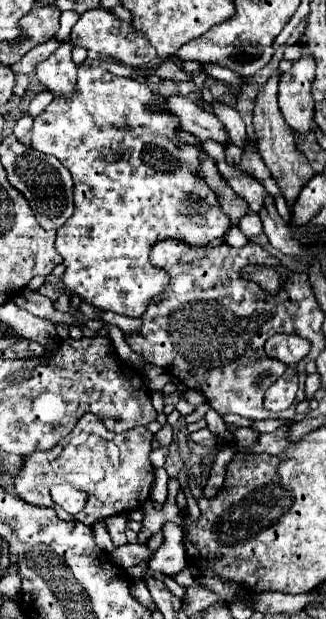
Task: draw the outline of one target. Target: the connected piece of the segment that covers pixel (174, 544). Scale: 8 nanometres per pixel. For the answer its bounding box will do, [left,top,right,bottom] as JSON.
[150,523,186,573]

